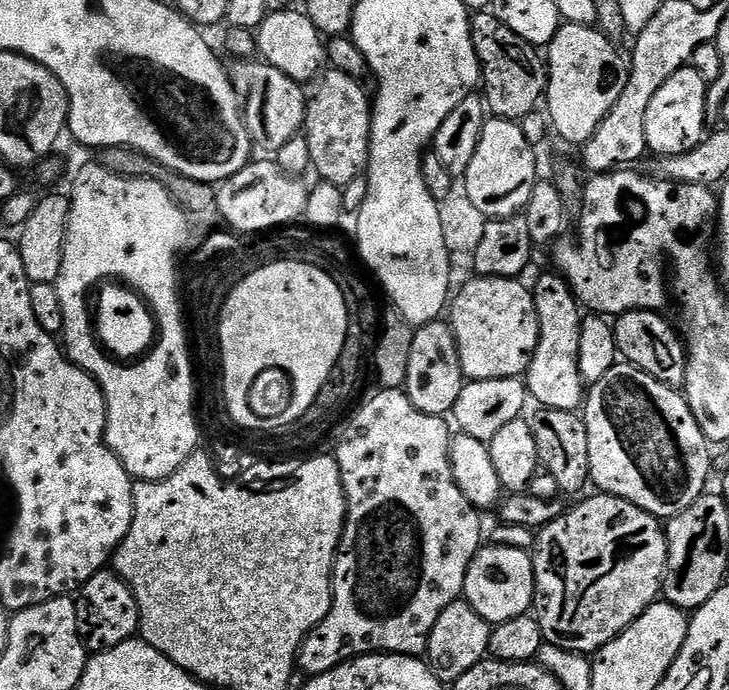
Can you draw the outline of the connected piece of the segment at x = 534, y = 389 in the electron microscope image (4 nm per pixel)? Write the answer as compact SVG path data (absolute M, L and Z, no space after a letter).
M559 274L540 276L532 288L534 306L538 310L538 346L526 373L529 397L542 408L577 411L586 399L586 385L578 370L578 338L582 305L568 281Z

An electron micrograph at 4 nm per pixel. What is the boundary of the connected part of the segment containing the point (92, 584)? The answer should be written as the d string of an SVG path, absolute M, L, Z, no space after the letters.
M105 570L94 574L90 582L80 587L75 597L78 610L78 634L89 654L105 652L122 642L133 639L140 630L138 602L130 586L115 571Z

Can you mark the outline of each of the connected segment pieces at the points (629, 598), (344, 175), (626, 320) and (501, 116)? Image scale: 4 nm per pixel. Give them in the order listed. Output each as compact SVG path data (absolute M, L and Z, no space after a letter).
M595 495L569 507L557 520L539 529L532 556L536 579L534 615L544 642L581 654L596 653L655 603L663 591L668 567L668 533L657 517L617 496Z
M324 70L316 76L310 91L306 96L304 110L303 135L308 138L310 146L310 158L312 168L317 172L320 180L331 184L349 186L356 179L365 175L368 167L368 143L370 142L370 130L372 129L372 106L370 96L364 93L365 85L354 78L346 78L346 74L335 70Z
M634 310L615 317L613 328L616 350L627 363L650 374L650 378L658 378L658 382L680 390L684 386L684 375L688 365L686 344L681 333L677 329L675 332L671 322L660 315L664 314L659 311Z
M480 10L471 17L472 41L474 50L480 59L480 78L482 81L482 99L487 111L498 120L514 120L524 122L524 119L536 108L536 103L541 103L546 92L546 64L535 47L527 44L510 26L503 24L490 10Z

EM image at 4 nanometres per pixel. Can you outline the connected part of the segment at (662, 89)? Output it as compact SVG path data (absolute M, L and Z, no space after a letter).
M685 66L658 87L646 109L645 120L645 142L653 157L686 154L705 140L710 128L708 86L702 82L698 70Z

